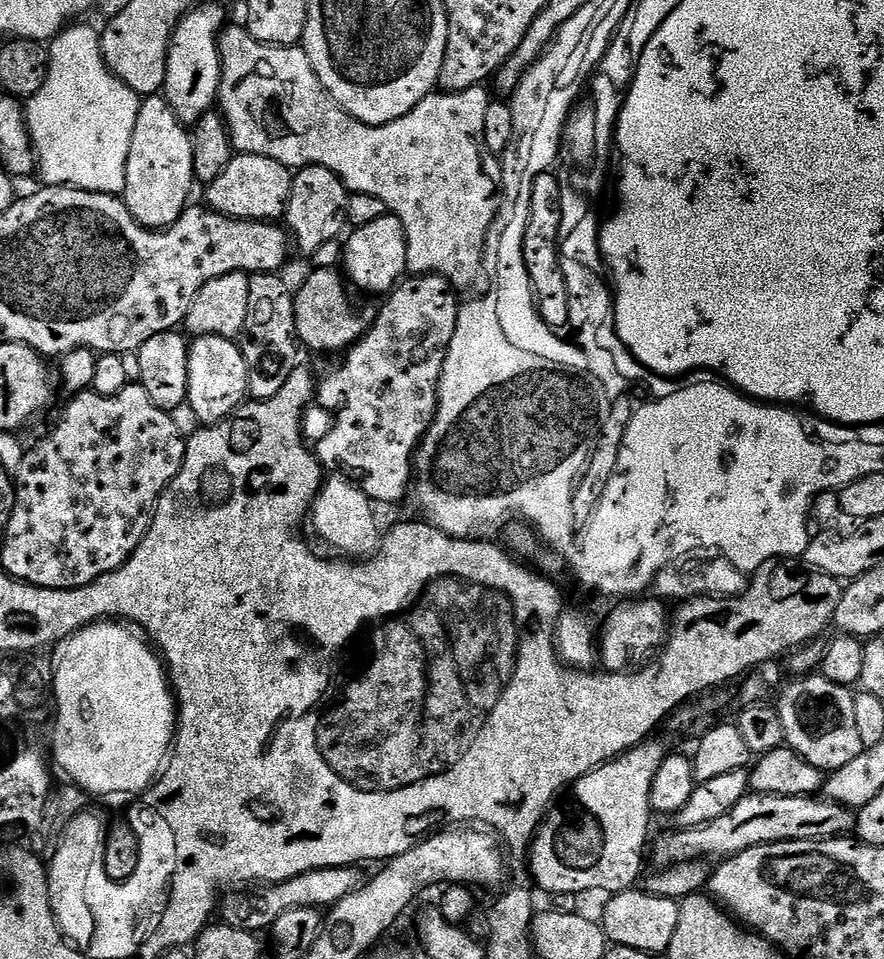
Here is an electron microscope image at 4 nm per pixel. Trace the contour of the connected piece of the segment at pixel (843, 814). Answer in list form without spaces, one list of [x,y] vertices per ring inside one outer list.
[[[752,792],[734,806],[732,812],[728,812],[722,818],[714,818],[714,822],[703,824],[697,828],[685,828],[683,830],[672,830],[669,836],[664,836],[656,844],[656,849],[651,849],[650,860],[657,865],[657,869],[671,868],[673,864],[686,864],[689,862],[700,862],[704,856],[720,856],[716,858],[727,858],[737,856],[742,850],[750,850],[754,846],[773,844],[783,840],[830,840],[833,838],[844,838],[856,827],[857,813],[847,808],[845,804],[837,804],[836,801],[827,798],[821,800],[812,794],[802,796],[767,796],[761,792]]]

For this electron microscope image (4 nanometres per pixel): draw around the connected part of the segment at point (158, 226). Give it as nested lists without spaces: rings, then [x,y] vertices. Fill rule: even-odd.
[[[163,95],[146,96],[141,99],[140,109],[138,110],[137,122],[134,125],[132,137],[130,138],[130,154],[126,158],[126,186],[122,193],[124,205],[130,210],[132,217],[144,228],[153,230],[163,230],[170,227],[174,222],[178,222],[178,218],[182,215],[185,208],[189,207],[192,196],[192,184],[196,180],[194,174],[194,150],[192,149],[192,138],[189,129],[180,121],[178,114],[174,114],[174,110],[170,110],[170,102],[166,102]]]

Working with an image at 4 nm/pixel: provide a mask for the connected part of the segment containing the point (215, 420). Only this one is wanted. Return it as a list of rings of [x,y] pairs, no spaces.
[[[226,336],[195,337],[188,346],[188,369],[187,404],[194,414],[198,414],[201,425],[221,424],[245,403],[248,396],[248,363],[235,339]]]

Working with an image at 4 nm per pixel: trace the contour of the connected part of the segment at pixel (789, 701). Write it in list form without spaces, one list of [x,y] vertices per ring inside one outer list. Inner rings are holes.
[[[809,674],[793,681],[778,701],[785,745],[825,774],[837,772],[846,762],[854,762],[865,746],[862,734],[858,734],[858,721],[854,719],[853,689],[830,682],[822,674]]]

